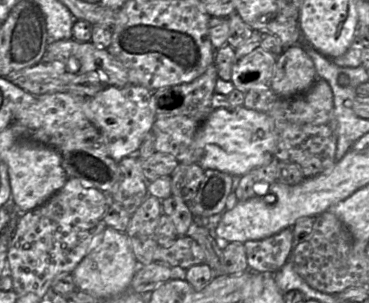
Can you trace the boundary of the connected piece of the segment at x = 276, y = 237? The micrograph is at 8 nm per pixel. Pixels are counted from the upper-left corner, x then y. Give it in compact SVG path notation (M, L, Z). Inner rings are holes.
M285 228L265 239L248 240L243 244L248 270L274 274L286 263L293 251L293 231Z

